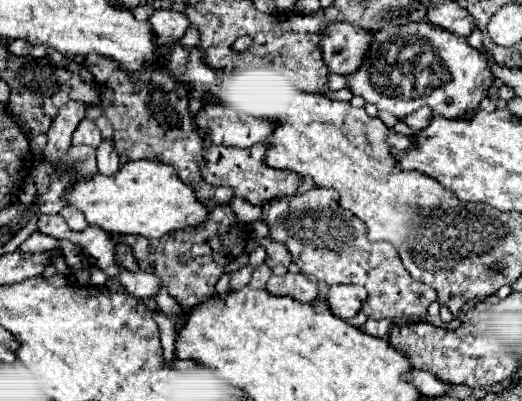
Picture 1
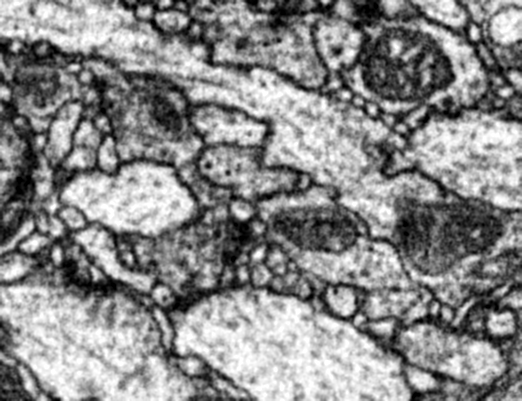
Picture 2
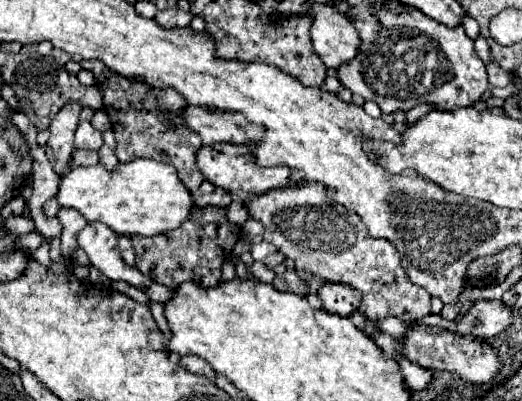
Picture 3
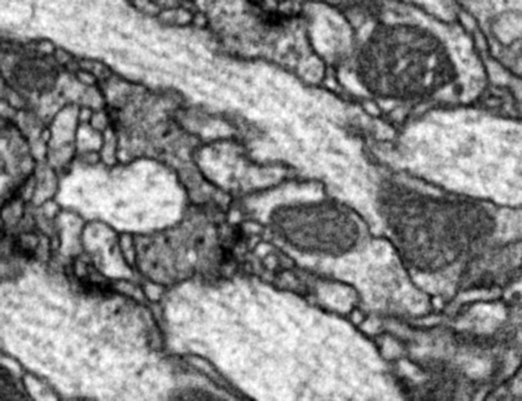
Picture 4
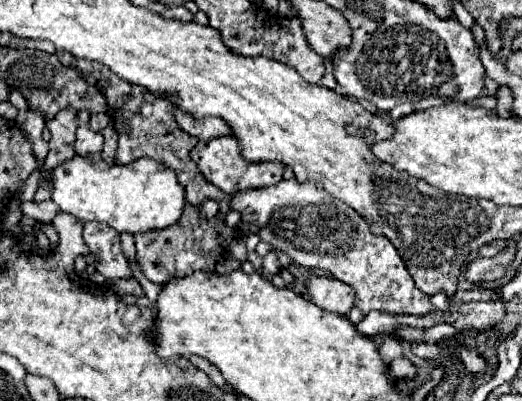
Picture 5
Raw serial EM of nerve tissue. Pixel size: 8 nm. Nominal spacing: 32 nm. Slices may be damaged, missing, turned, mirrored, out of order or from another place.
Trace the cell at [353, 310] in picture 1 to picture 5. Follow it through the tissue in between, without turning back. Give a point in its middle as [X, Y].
[330, 294]

